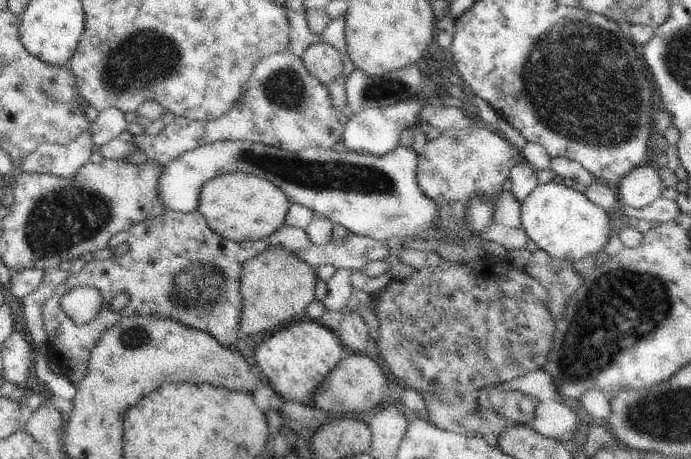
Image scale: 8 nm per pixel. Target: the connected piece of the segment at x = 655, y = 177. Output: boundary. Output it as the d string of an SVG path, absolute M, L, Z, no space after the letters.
M652 161L634 167L615 187L620 205L644 208L664 190L659 171Z

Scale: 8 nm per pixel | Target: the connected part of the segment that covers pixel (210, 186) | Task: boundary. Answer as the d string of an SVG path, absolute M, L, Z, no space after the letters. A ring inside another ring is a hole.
M231 172L207 180L198 193L198 212L222 238L234 241L265 240L276 232L292 203L277 186L245 172Z

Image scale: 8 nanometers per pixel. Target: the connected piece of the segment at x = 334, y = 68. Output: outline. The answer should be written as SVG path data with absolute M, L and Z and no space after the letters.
M314 42L306 48L301 59L306 70L322 84L328 86L338 75L342 74L341 56L342 54L332 48L332 45Z

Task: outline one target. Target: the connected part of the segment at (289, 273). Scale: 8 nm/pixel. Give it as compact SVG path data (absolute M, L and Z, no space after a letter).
M269 243L262 252L249 258L242 267L239 291L243 298L239 332L258 334L286 326L306 317L306 306L312 302L317 272L303 258L284 247Z

